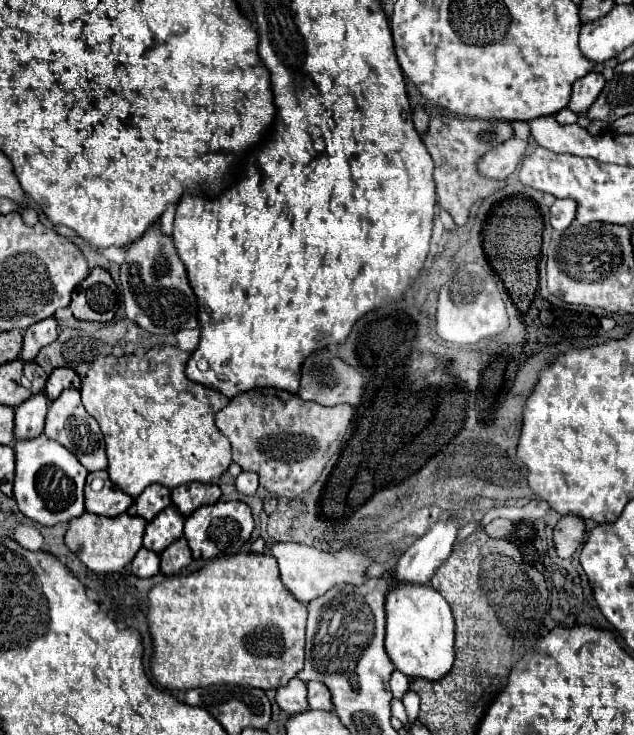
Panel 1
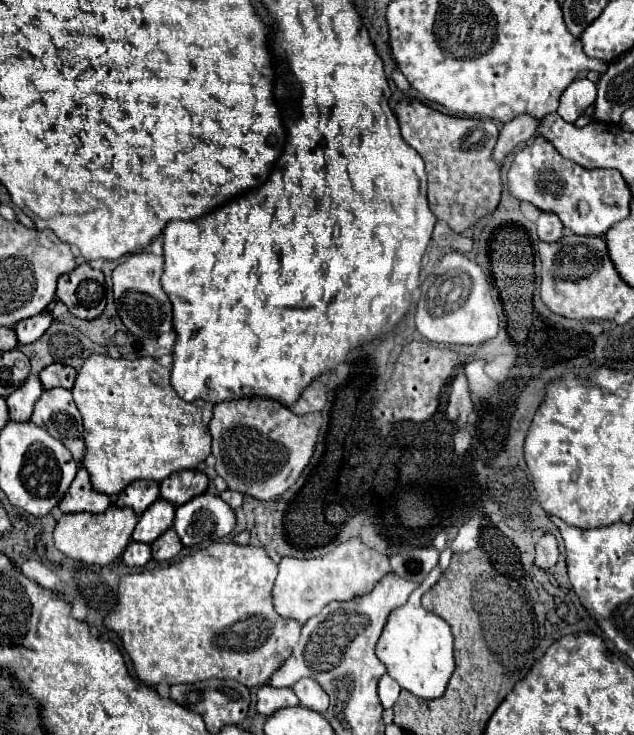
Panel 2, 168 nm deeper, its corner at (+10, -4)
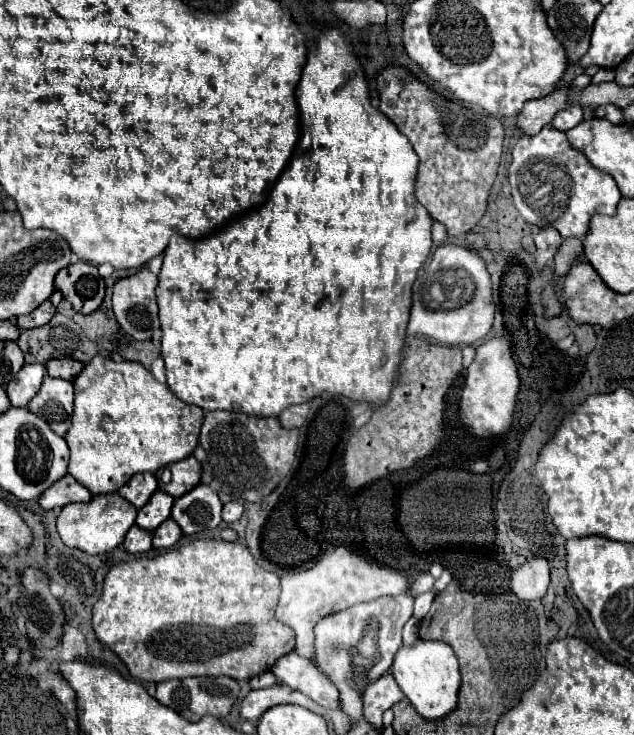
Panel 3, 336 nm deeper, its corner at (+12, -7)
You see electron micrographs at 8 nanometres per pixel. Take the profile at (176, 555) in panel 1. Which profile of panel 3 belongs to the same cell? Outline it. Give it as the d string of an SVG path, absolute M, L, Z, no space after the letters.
M169 517L153 531L153 547L155 549L171 549L181 537L179 525Z

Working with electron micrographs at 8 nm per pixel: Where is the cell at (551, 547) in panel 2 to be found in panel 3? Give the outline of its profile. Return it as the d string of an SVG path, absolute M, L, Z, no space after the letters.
M543 555L531 557L511 575L511 591L521 601L543 599L547 585L549 585L549 561L545 561Z

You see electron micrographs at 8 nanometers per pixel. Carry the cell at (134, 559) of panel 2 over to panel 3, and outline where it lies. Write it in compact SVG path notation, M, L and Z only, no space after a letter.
M133 525L129 529L129 533L125 535L123 547L125 547L127 553L147 553L151 549L151 533Z

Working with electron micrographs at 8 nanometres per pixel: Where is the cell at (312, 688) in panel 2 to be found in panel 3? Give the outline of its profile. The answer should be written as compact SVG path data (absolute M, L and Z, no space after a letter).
M295 651L281 657L273 667L273 673L281 683L305 693L321 707L325 709L339 707L337 687L309 659L299 657Z

